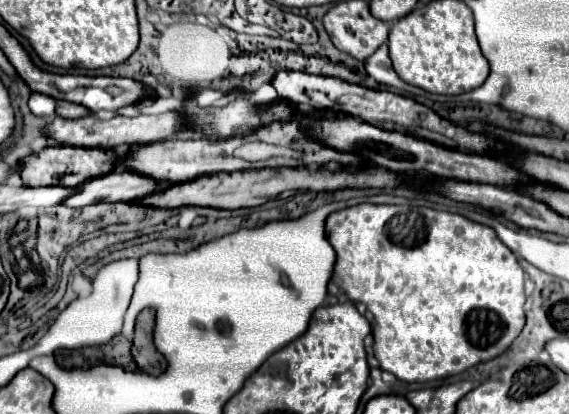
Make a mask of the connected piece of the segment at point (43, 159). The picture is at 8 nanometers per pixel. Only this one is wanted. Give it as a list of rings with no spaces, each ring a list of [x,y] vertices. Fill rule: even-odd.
[[[48,147],[40,153],[34,153],[22,161],[22,179],[28,187],[40,187],[40,185],[60,185],[60,187],[80,187],[80,183],[86,183],[88,179],[94,179],[96,175],[108,175],[116,169],[116,159],[120,155],[116,151],[106,149],[84,149],[84,147]]]

